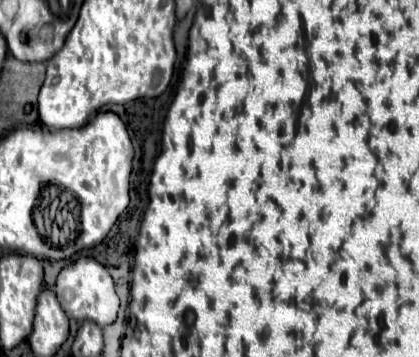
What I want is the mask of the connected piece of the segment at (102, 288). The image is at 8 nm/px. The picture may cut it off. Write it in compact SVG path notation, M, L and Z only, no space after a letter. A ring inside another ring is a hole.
M77 256L75 260L67 262L67 266L61 270L57 278L55 288L61 300L61 306L65 308L65 312L69 312L69 318L75 318L77 322L93 320L99 326L107 326L117 316L119 296L115 292L113 276L109 274L107 266L99 264L93 256Z

